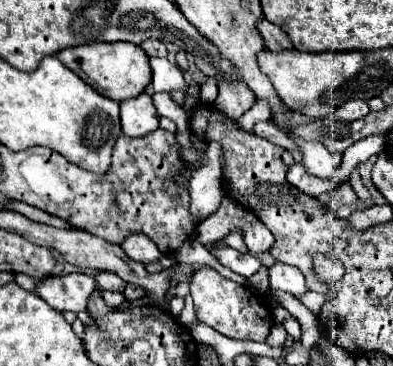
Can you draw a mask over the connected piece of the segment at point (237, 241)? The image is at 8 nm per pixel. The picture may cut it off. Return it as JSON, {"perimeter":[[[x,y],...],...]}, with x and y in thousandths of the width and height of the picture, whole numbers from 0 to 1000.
{"perimeter":[[[593,628],[593,634],[583,634],[583,639],[567,650],[567,661],[578,661],[578,667],[593,672],[593,678],[603,678],[608,689],[628,689],[628,672],[623,672],[623,661],[618,661],[618,639],[613,639],[613,628]]]}

